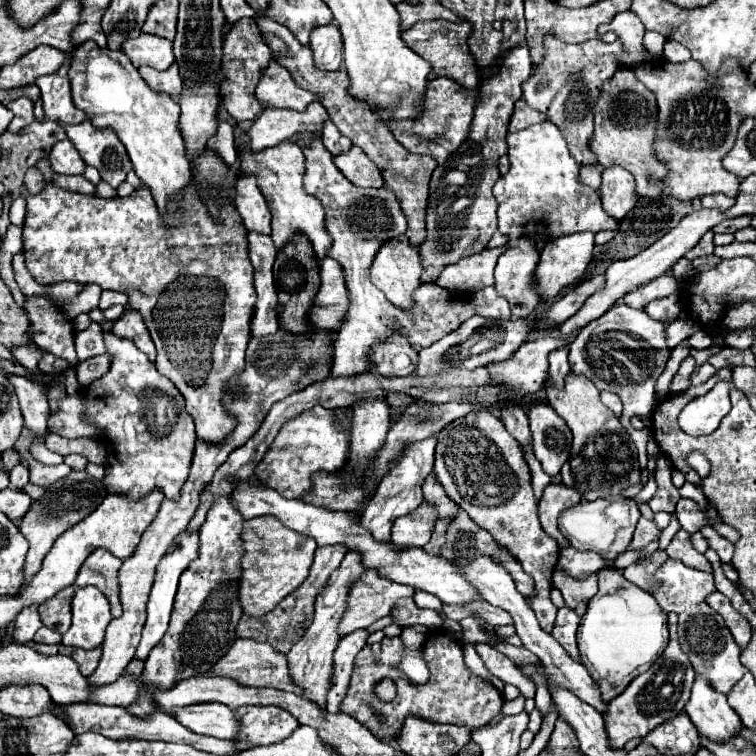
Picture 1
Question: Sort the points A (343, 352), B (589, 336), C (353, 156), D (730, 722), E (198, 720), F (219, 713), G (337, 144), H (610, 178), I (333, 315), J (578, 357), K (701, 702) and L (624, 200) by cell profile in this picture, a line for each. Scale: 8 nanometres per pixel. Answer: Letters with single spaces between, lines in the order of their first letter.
A
B J
C
D K
E F
G
H L
I

